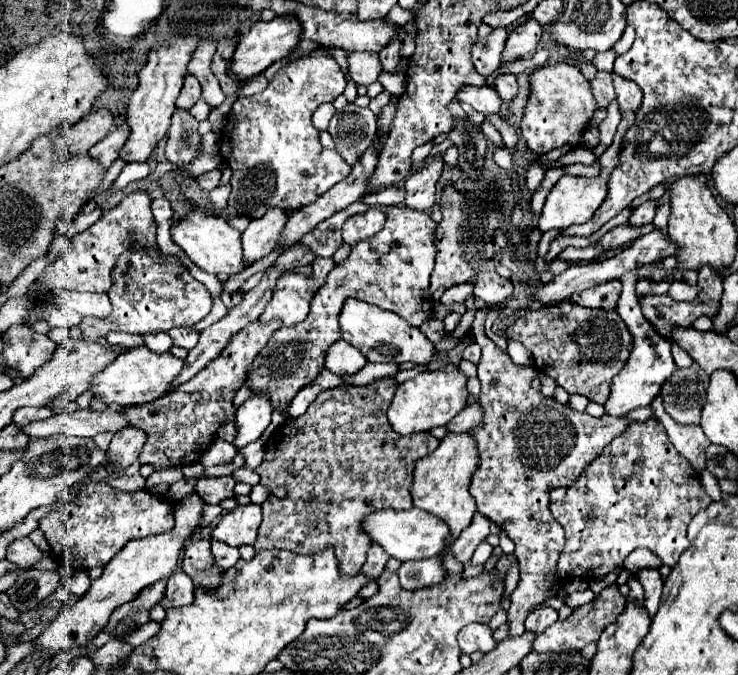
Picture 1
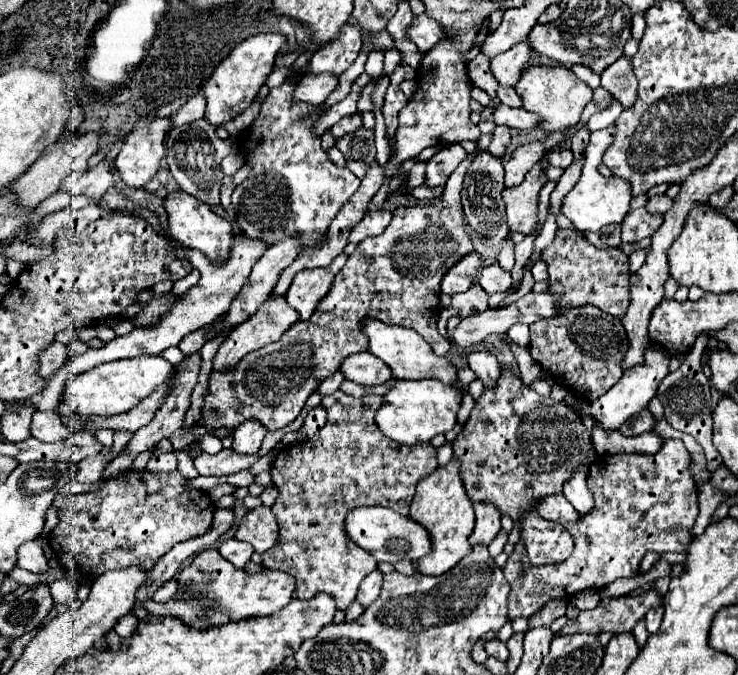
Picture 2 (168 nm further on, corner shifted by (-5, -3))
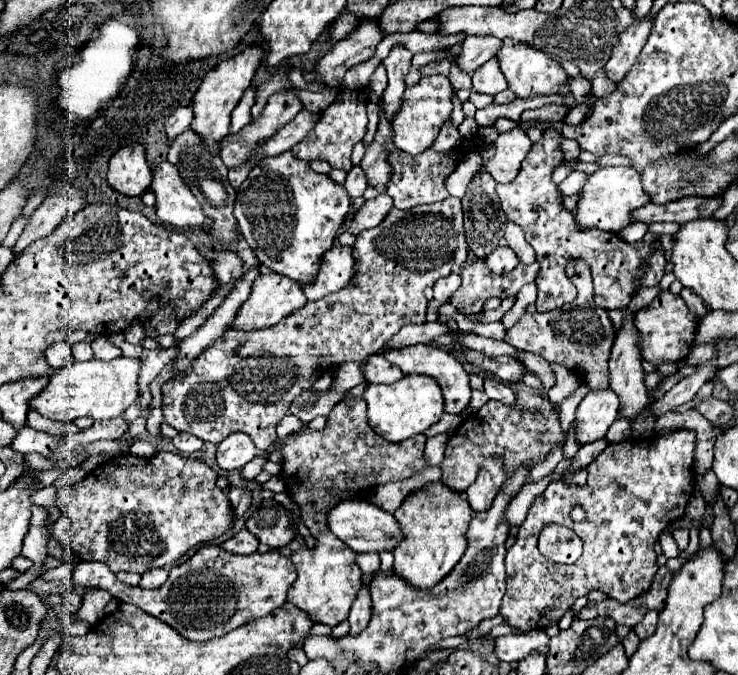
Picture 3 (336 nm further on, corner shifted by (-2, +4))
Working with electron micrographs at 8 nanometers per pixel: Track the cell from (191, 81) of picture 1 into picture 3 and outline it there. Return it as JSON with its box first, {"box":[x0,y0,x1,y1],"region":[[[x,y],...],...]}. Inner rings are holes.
{"box":[166,106,194,138],"region":[[[180,106],[176,108],[176,112],[166,120],[166,134],[168,138],[178,136],[178,132],[184,132],[194,120],[194,112],[192,106]]]}

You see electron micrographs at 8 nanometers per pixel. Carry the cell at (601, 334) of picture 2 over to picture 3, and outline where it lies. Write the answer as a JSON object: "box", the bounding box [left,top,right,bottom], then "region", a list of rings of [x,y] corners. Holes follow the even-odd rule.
{"box":[506,262,614,390],"region":[[[570,262],[566,274],[572,280],[580,282],[580,296],[576,300],[576,308],[558,308],[548,314],[524,314],[506,334],[506,342],[518,350],[530,350],[540,354],[550,364],[562,364],[568,370],[580,370],[582,382],[588,384],[590,390],[600,390],[610,386],[610,370],[608,358],[614,342],[614,324],[608,318],[608,312],[596,306],[592,292],[590,268],[582,262]]]}

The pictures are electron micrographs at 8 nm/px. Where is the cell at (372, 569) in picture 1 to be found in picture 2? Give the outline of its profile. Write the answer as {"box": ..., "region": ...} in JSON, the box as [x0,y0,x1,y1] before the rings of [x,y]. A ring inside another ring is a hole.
{"box":[357,569,383,609],"region":[[[377,569],[373,573],[369,573],[361,581],[361,587],[359,587],[359,593],[357,593],[357,601],[363,605],[363,609],[367,609],[377,599],[381,583],[383,583],[383,575]]]}

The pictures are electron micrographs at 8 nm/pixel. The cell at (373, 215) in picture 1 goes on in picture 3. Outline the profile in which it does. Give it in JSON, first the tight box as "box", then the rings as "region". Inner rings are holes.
{"box":[348,194,394,236],"region":[[[380,194],[378,198],[372,198],[372,200],[366,200],[362,204],[362,208],[356,212],[356,216],[354,216],[348,232],[352,232],[354,236],[358,236],[362,230],[378,226],[384,220],[384,216],[390,212],[392,206],[394,204],[392,204],[390,196],[386,196],[386,194]]]}

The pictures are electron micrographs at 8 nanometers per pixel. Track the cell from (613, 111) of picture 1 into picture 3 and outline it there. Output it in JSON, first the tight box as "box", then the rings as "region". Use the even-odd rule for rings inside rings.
{"box":[574,168,650,232],"region":[[[600,168],[586,178],[582,186],[580,200],[576,204],[574,218],[580,228],[598,228],[606,232],[620,232],[626,224],[630,224],[630,210],[648,204],[650,198],[642,190],[640,174],[632,168]]]}

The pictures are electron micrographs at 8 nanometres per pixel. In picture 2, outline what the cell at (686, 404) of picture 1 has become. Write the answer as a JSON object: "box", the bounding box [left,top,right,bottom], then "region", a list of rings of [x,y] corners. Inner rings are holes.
{"box":[657,333,721,473],"region":[[[701,333],[693,345],[693,349],[687,353],[685,361],[681,363],[681,367],[673,373],[669,373],[663,381],[661,387],[657,389],[657,397],[661,399],[663,407],[665,407],[665,419],[667,423],[677,429],[677,431],[685,431],[691,437],[695,437],[695,441],[705,449],[707,455],[707,471],[715,473],[721,467],[721,455],[719,451],[713,447],[711,441],[711,431],[713,431],[713,401],[711,401],[711,383],[703,373],[701,367],[701,353],[707,345],[709,337],[705,337],[705,333]]]}

